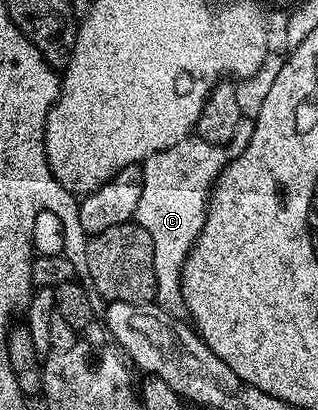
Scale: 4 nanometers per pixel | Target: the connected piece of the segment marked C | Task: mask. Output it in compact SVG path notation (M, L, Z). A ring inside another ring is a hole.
M240 119L238 130L234 130L226 144L211 144L201 136L189 134L174 146L143 161L142 196L138 198L134 220L154 242L154 274L160 272L160 268L172 268L172 284L168 284L168 272L164 272L164 284L156 284L154 297L155 303L167 312L176 314L184 307L182 294L176 296L176 276L182 278L182 266L204 225L212 185L220 177L220 171L246 150L255 125L255 119Z

